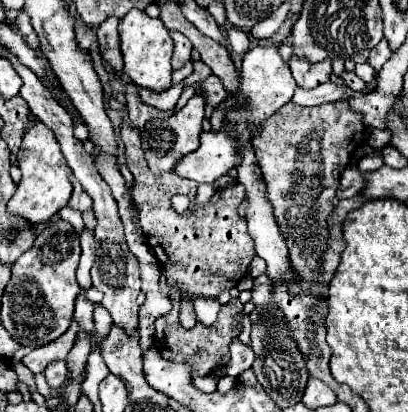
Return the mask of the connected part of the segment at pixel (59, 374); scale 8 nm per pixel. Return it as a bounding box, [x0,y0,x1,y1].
[44,361,68,391]

